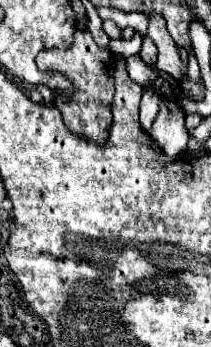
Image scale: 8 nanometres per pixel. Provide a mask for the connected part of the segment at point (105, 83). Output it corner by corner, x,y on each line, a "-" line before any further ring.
76,31
74,41
68,49
50,49
40,51
36,57
40,71
58,71
72,83
72,95
54,93
54,105
60,109
64,121
76,135
86,135
92,141
104,143
108,137
110,125
110,101
114,95
114,55
110,49
102,49
96,45
88,31

